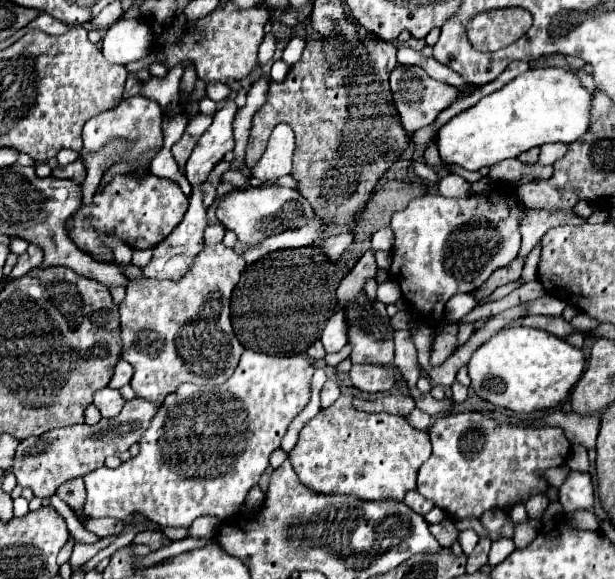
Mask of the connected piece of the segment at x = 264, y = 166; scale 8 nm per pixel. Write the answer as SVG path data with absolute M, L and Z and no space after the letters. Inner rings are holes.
M286 124L274 128L274 136L268 140L268 148L262 158L250 166L250 176L262 182L274 182L278 176L286 176L292 170L292 150L294 150L294 132Z

